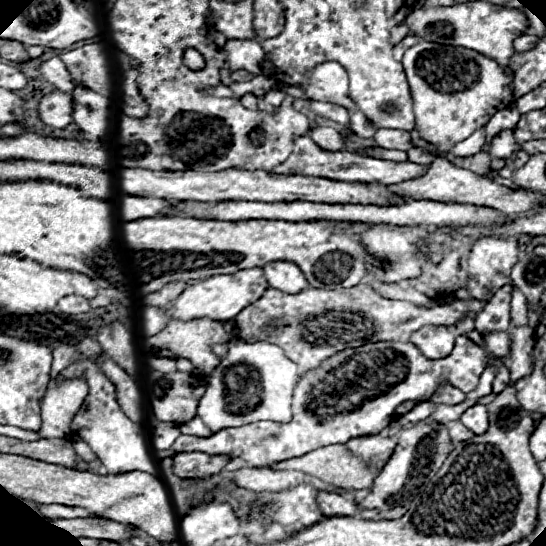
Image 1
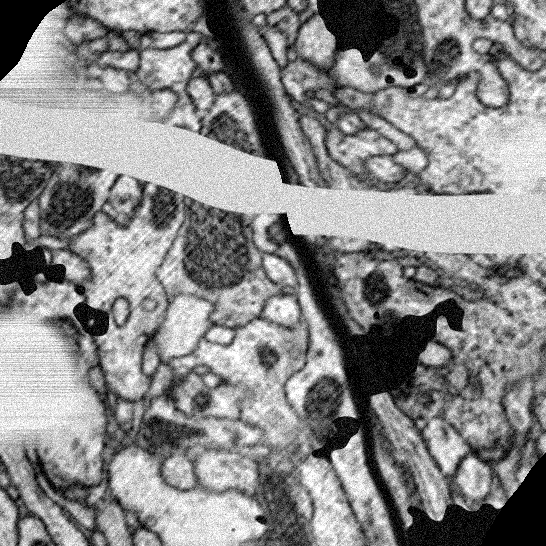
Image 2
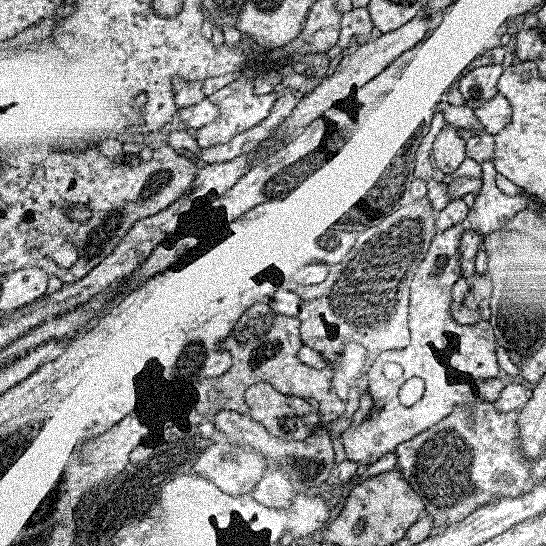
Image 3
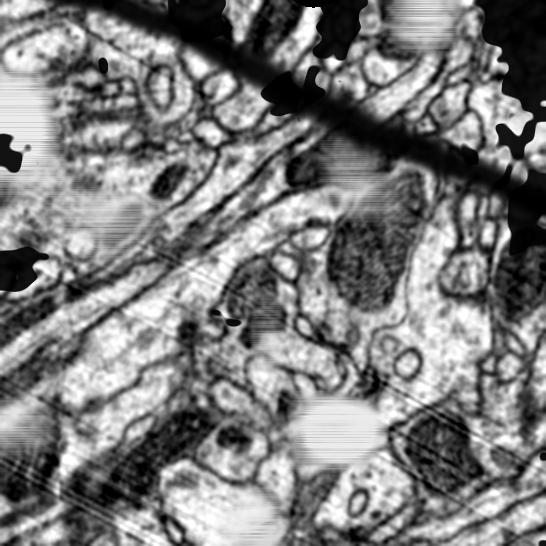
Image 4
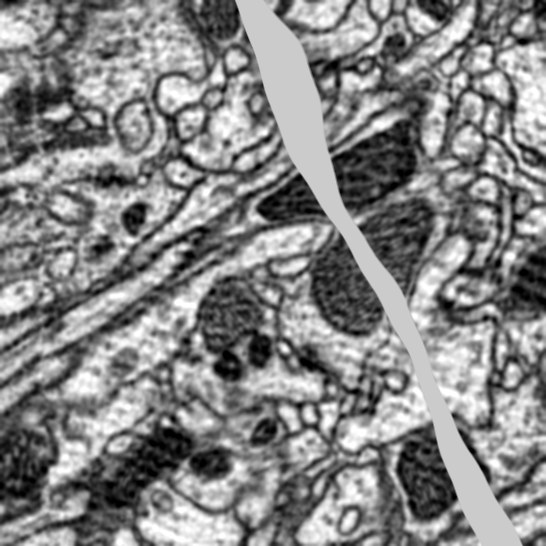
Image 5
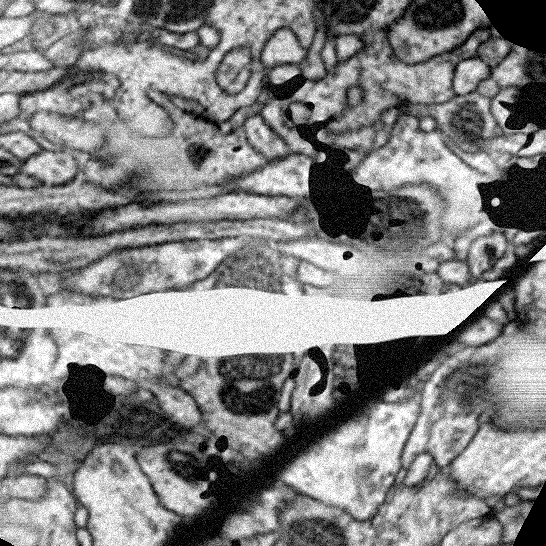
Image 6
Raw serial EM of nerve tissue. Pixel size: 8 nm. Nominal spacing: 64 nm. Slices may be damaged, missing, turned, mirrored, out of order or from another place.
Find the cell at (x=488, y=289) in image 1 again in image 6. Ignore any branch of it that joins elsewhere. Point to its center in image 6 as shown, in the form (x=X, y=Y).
(x=484, y=252)

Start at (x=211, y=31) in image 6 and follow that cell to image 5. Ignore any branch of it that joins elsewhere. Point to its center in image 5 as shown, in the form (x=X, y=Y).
(x=95, y=118)

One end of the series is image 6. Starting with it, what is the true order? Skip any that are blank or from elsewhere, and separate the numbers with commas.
6, 5, 4, 3, 2, 1

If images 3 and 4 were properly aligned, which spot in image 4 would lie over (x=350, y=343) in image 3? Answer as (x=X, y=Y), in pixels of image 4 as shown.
(x=349, y=318)

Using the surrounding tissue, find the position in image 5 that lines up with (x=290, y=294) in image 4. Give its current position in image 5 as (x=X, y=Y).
(x=271, y=320)

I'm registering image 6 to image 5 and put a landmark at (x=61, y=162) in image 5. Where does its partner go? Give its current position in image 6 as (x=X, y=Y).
(x=156, y=70)

